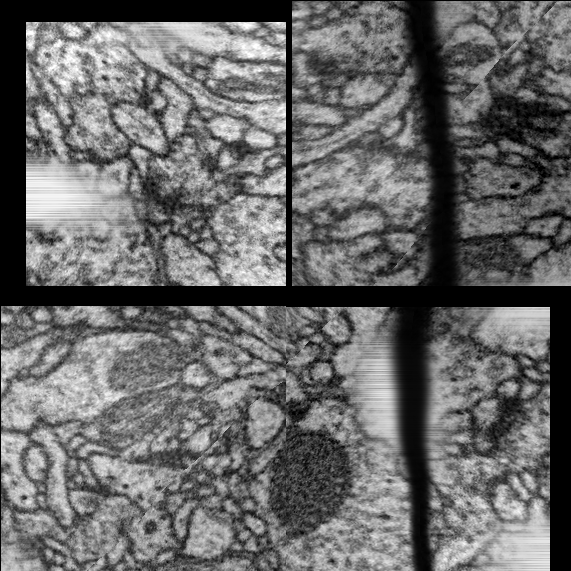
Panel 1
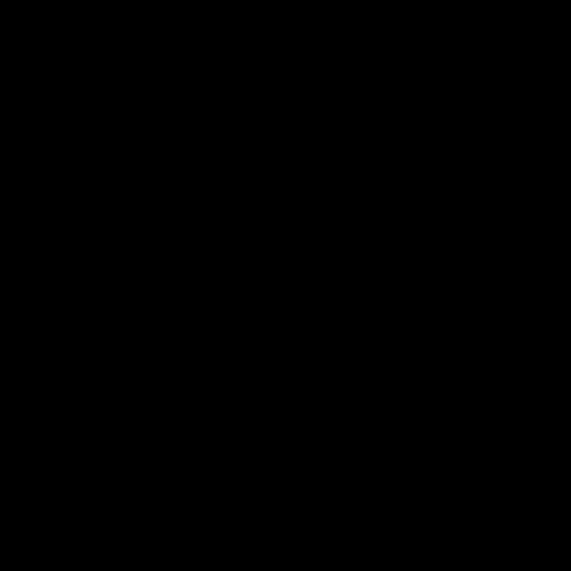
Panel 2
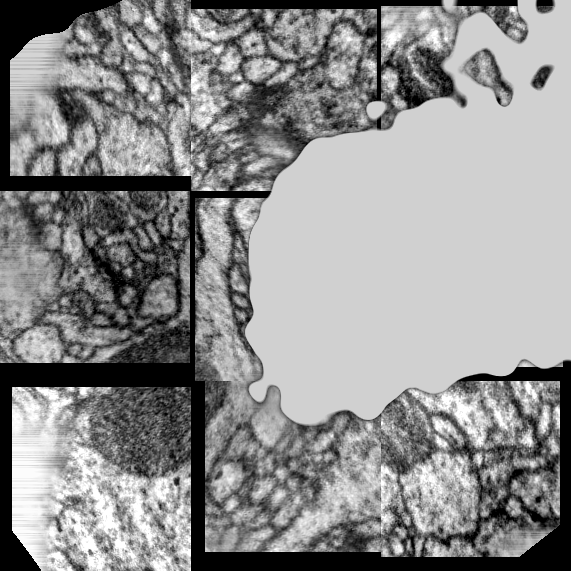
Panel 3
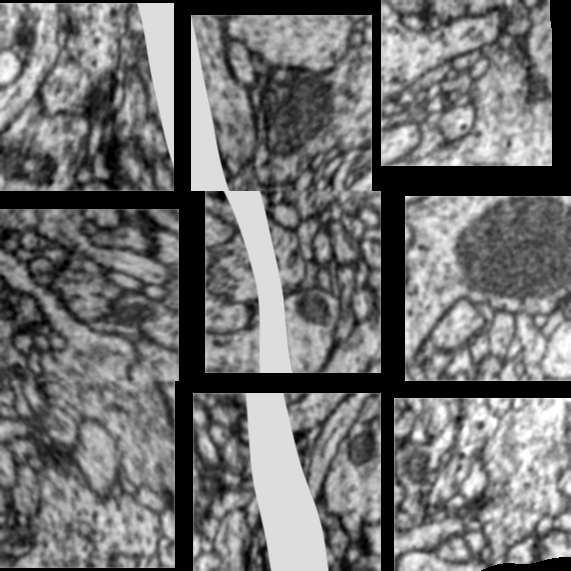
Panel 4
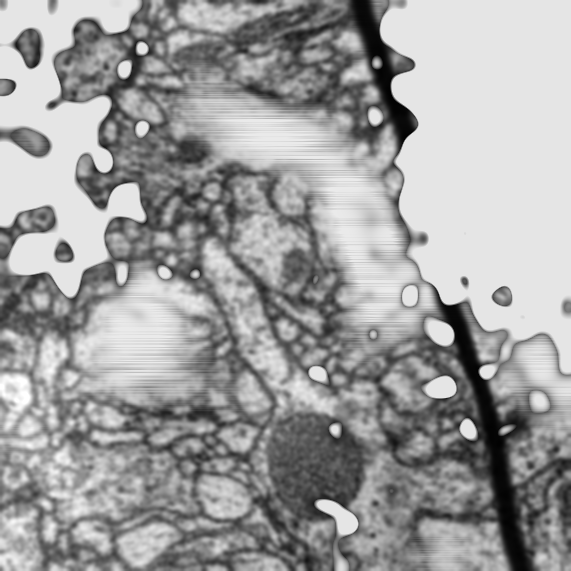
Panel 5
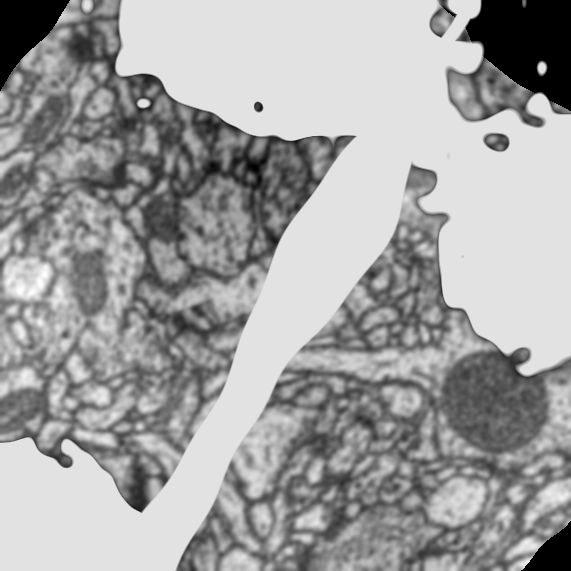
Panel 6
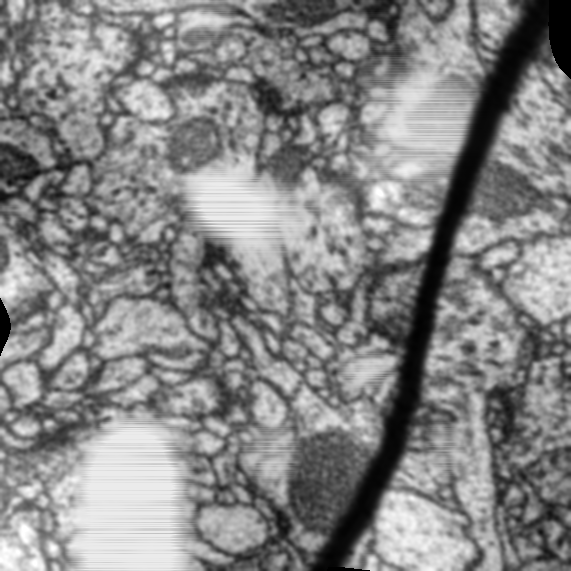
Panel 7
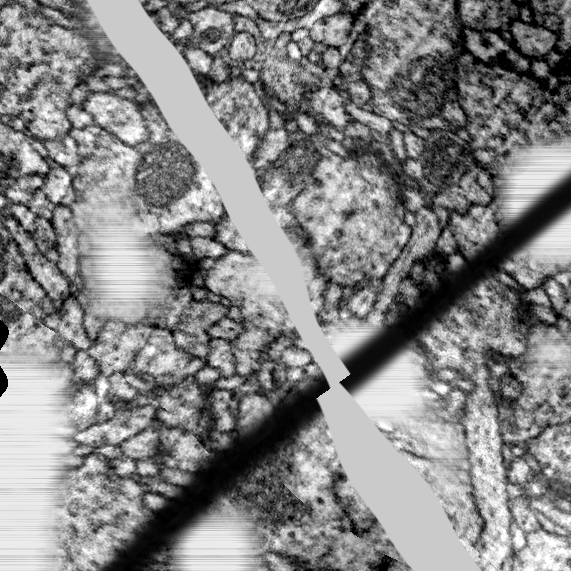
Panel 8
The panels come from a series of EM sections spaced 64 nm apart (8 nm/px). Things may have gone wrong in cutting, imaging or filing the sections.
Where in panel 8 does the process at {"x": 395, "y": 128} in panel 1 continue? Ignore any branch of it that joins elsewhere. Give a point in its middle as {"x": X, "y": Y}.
{"x": 330, "y": 105}

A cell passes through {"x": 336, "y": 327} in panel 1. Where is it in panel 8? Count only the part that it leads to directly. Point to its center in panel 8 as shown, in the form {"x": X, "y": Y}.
{"x": 361, "y": 304}

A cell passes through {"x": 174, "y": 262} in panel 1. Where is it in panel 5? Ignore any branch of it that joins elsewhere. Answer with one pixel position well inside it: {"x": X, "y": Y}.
{"x": 327, "y": 482}

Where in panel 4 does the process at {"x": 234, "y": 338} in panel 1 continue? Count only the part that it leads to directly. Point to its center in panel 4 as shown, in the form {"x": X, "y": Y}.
{"x": 364, "y": 300}

